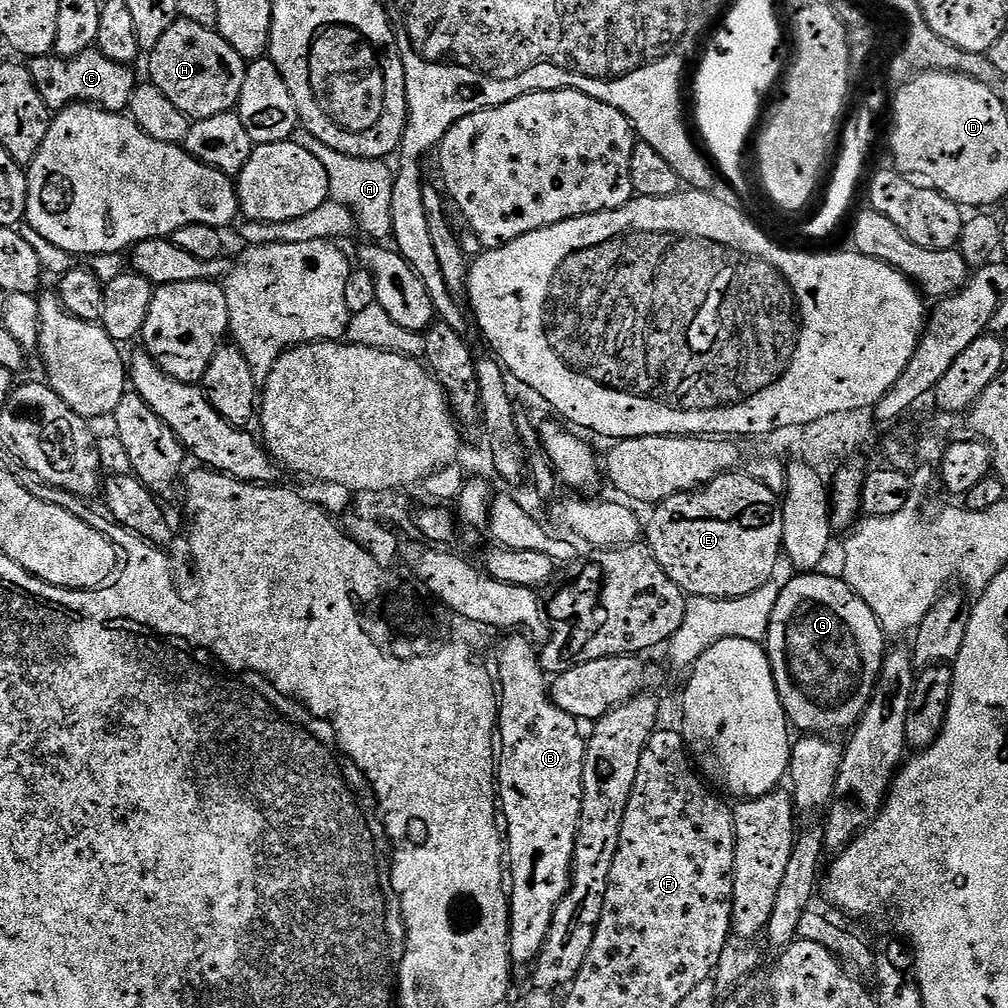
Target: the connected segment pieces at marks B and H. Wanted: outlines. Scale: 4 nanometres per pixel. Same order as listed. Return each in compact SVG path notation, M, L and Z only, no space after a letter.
M523 634L505 636L508 637L500 644L496 664L500 667L498 684L502 689L498 700L498 804L506 825L506 864L510 869L508 951L517 965L531 965L550 934L554 910L558 910L572 882L572 855L584 793L586 740L580 737L578 721L553 702L550 680L540 665L537 649L532 649L533 641Z
M178 18L170 30L158 38L158 46L150 49L149 56L152 56L148 60L151 83L156 84L158 90L162 90L162 94L166 94L166 98L170 98L170 102L174 102L174 106L178 106L178 110L182 110L193 121L233 111L239 105L246 61L220 37L219 31L198 26L198 22Z

